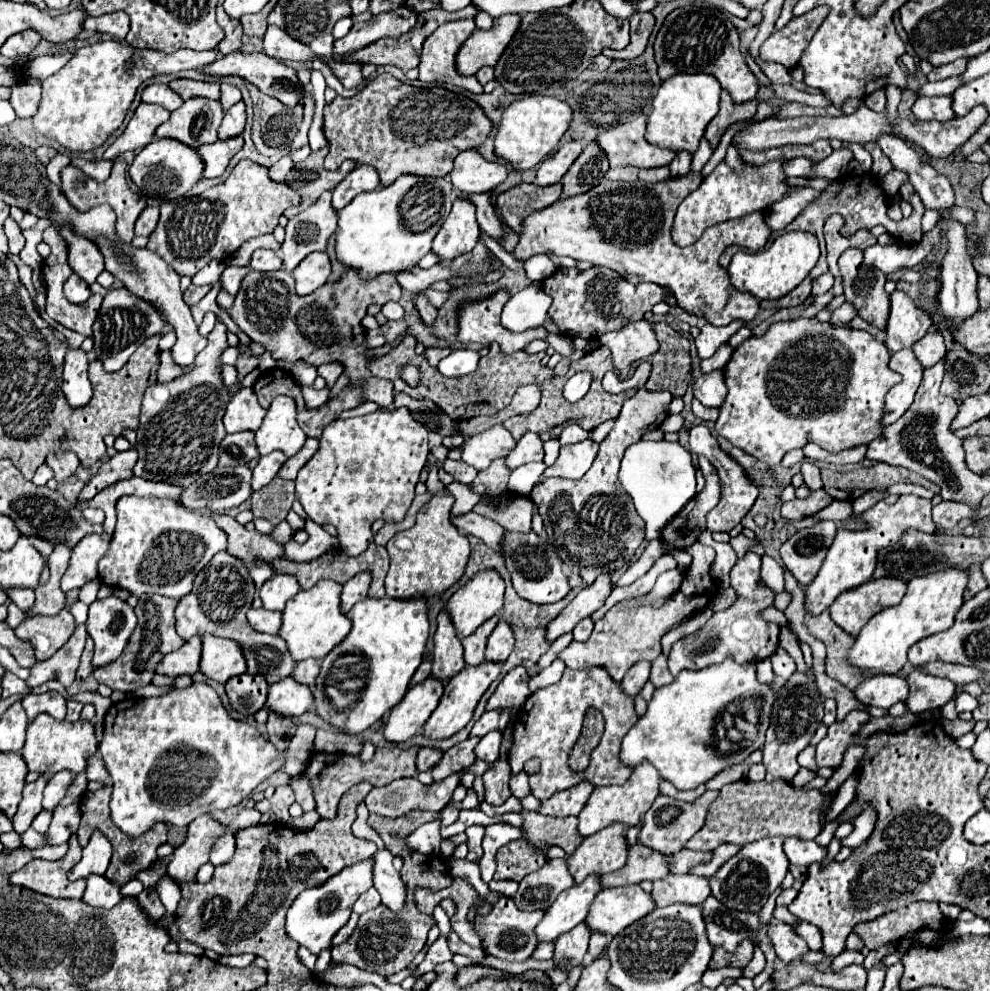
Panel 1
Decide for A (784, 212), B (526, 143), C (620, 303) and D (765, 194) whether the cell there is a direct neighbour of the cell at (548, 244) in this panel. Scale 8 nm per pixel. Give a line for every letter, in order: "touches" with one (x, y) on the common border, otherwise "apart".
A: touches (766, 223)
B: apart
C: touches (633, 282)
D: touches (705, 228)

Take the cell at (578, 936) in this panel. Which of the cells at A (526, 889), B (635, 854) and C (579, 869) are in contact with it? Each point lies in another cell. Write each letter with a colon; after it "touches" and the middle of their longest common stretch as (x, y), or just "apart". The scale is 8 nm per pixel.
A: apart
B: apart
C: apart

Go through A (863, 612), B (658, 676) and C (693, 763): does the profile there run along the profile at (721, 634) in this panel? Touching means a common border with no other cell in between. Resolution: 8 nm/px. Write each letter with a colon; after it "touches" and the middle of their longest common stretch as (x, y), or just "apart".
A: apart
B: touches (668, 668)
C: touches (718, 663)

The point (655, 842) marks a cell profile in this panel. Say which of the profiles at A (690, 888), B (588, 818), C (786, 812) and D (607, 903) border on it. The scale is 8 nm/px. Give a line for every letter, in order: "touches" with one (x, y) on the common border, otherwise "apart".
A: apart
B: touches (650, 807)
C: touches (704, 821)
D: apart

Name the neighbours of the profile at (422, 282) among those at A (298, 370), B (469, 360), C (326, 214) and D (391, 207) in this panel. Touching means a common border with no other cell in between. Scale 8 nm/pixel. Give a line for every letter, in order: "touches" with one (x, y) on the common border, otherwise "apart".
A: apart
B: apart
C: apart
D: touches (406, 269)

